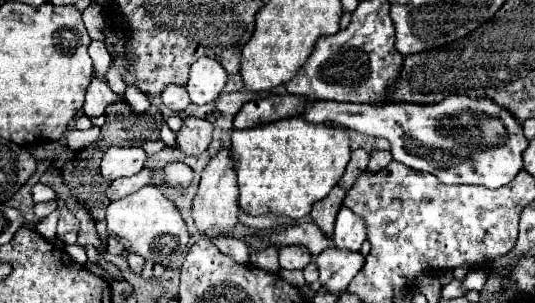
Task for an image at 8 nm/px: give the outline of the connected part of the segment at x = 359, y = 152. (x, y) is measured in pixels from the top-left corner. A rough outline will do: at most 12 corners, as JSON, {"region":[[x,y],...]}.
{"region":[[352,151],[338,187],[350,189],[358,171],[366,171],[370,153]]}

